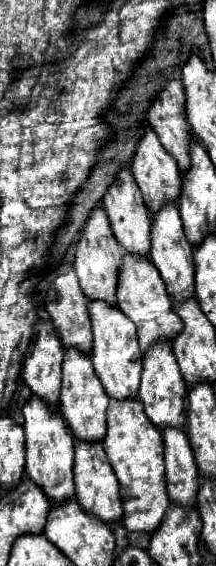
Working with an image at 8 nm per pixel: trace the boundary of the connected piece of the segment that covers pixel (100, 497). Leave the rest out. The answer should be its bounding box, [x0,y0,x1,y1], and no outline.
[74,439,122,525]

